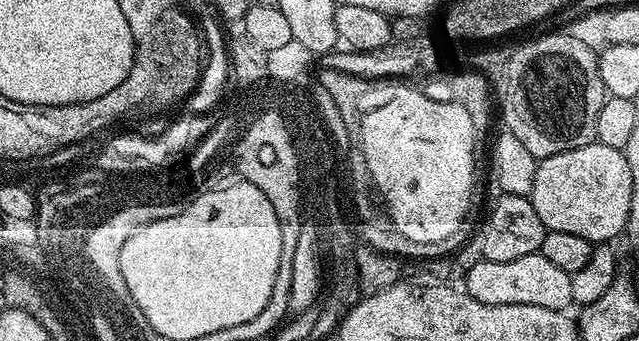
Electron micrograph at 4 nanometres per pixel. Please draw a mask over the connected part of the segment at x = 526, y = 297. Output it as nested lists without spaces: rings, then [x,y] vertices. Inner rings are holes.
[[[541,252],[517,260],[484,258],[465,272],[465,278],[465,291],[482,304],[533,304],[537,308],[566,311],[573,303],[571,275],[565,272],[565,268],[557,268],[553,260],[545,260]]]

